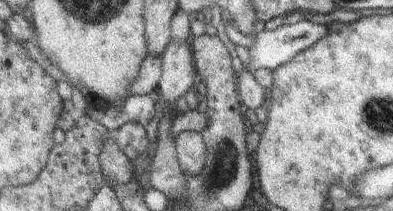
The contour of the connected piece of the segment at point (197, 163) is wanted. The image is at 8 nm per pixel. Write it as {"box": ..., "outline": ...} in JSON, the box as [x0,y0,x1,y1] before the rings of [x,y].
{"box":[175,130,208,175],"outline":[[[188,130],[178,135],[175,142],[183,171],[192,175],[201,174],[208,153],[204,135],[196,130]]]}

